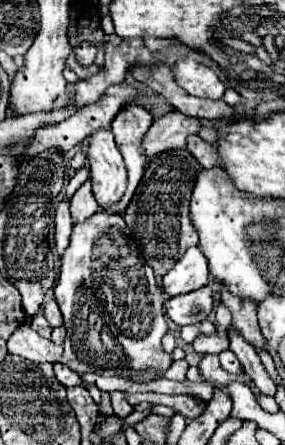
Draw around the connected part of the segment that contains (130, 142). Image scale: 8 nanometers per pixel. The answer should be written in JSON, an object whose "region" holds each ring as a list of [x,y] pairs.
{"region":[[[134,99],[130,103],[126,103],[122,107],[122,111],[114,117],[112,121],[112,133],[116,139],[116,145],[124,157],[124,163],[128,167],[128,189],[126,195],[122,197],[122,203],[116,203],[110,213],[120,213],[122,209],[126,209],[128,201],[132,199],[142,175],[144,175],[144,167],[146,167],[146,159],[140,153],[140,145],[142,145],[142,137],[148,131],[150,123],[154,121],[152,113],[144,107],[142,101]]]}

